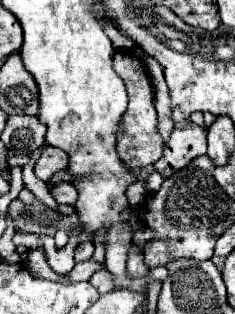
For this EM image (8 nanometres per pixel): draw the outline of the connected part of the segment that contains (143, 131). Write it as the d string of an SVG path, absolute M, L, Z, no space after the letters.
M125 51L115 53L113 69L123 79L123 83L127 85L127 93L129 93L129 107L123 115L123 127L119 133L119 155L123 163L131 169L153 165L163 155L163 139L159 137L159 131L157 131L157 113L155 113L153 85L151 85L149 73L141 59L127 55Z

